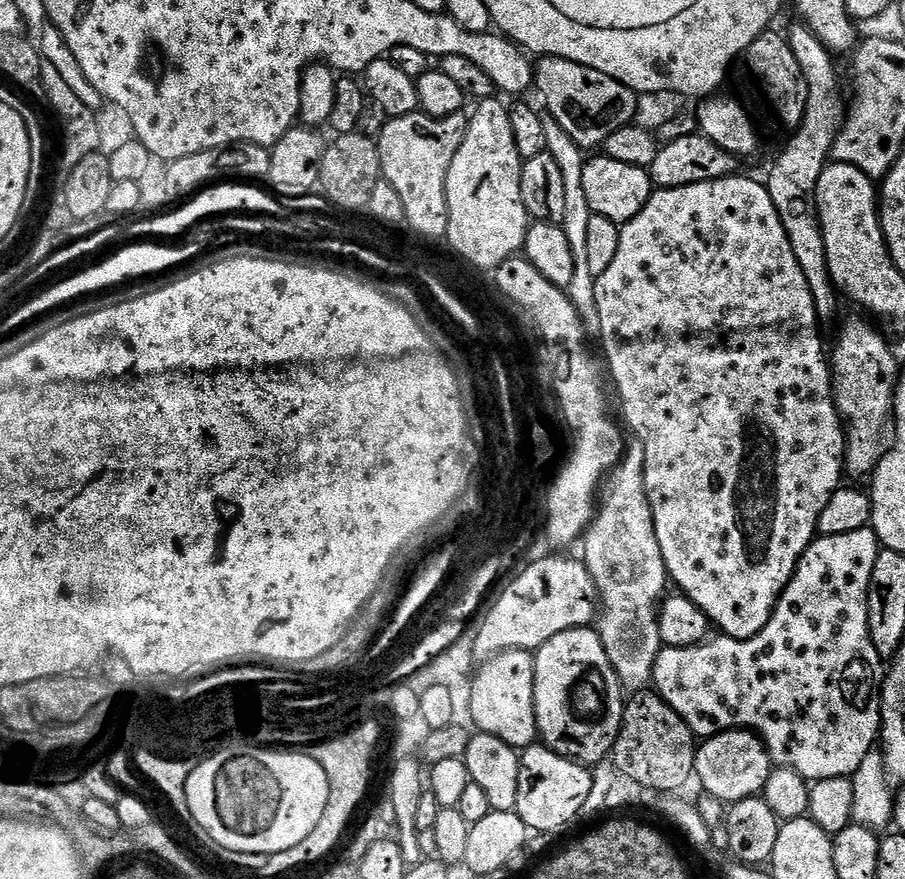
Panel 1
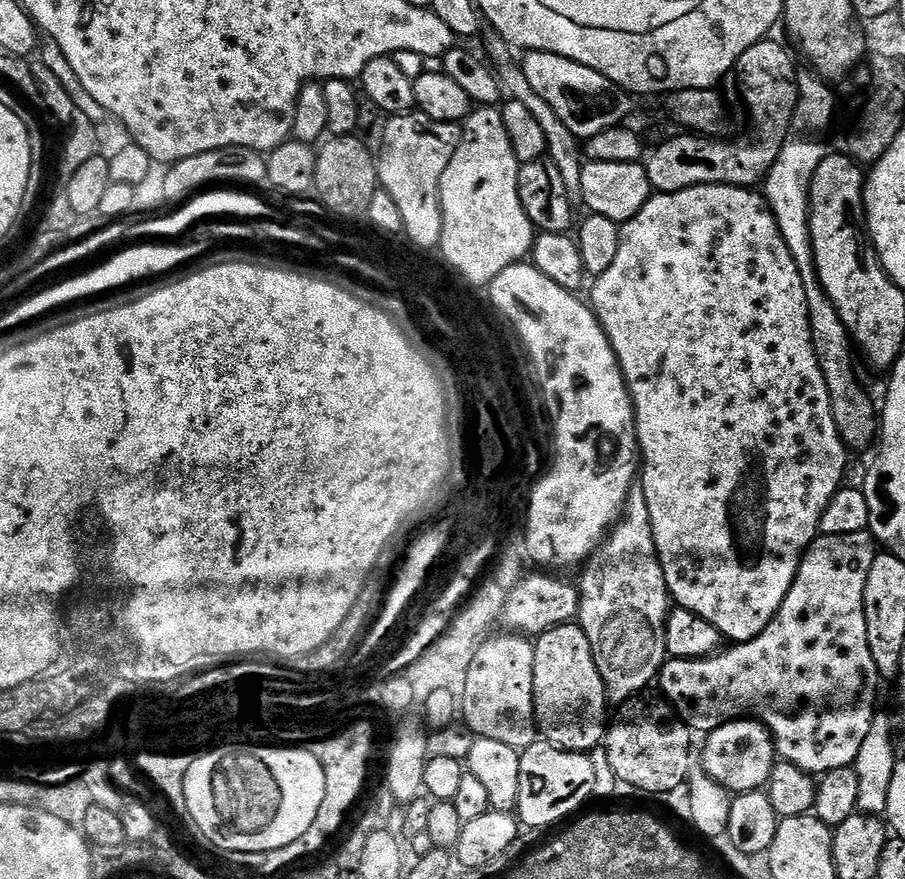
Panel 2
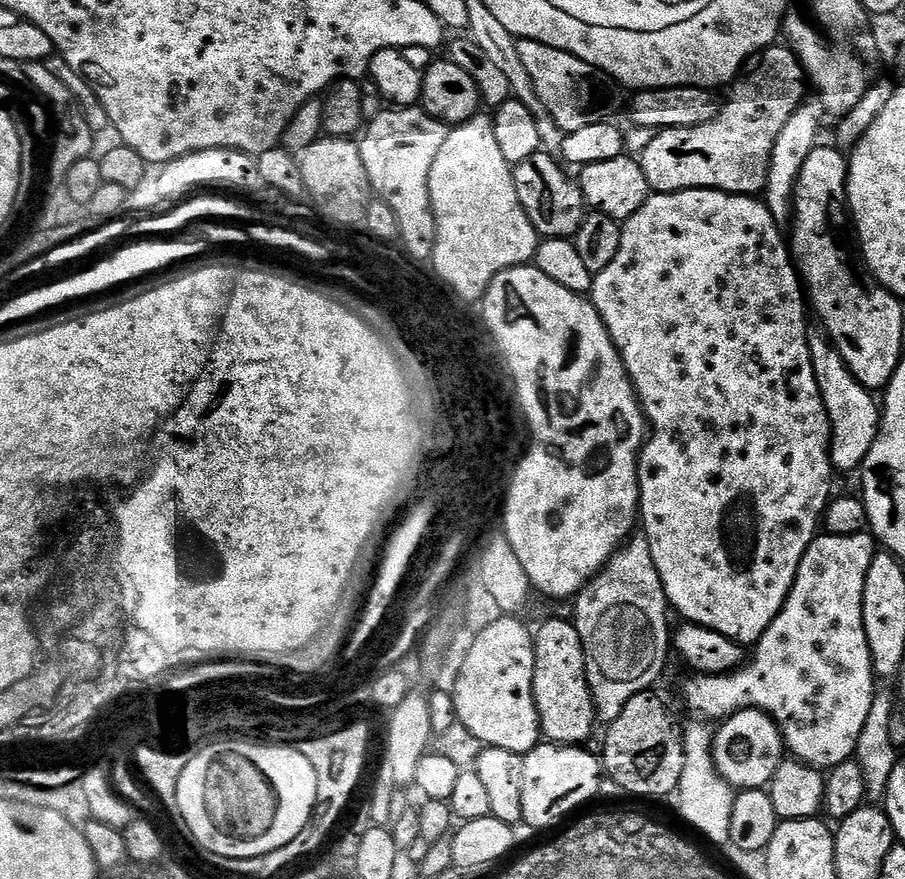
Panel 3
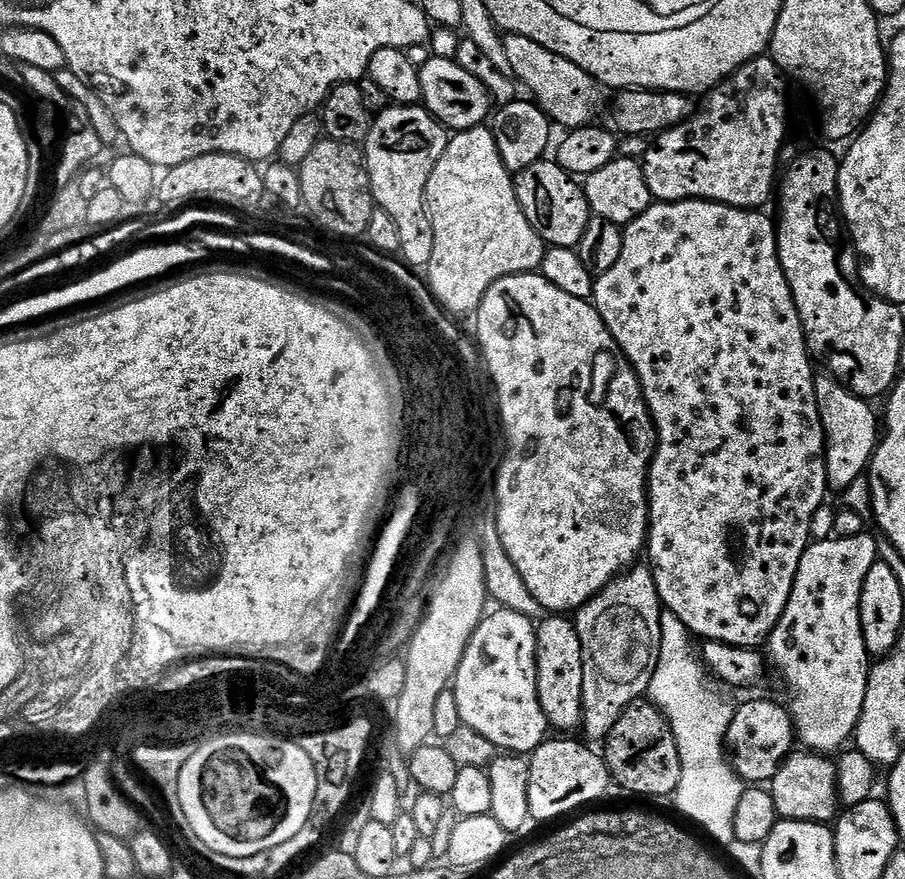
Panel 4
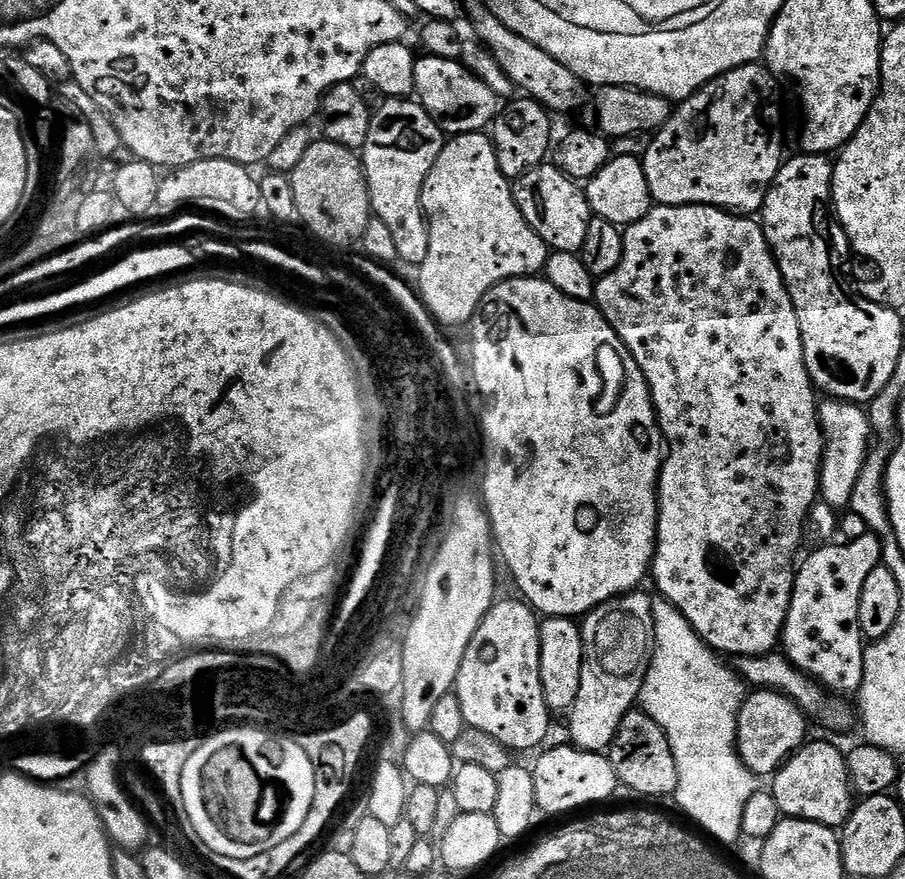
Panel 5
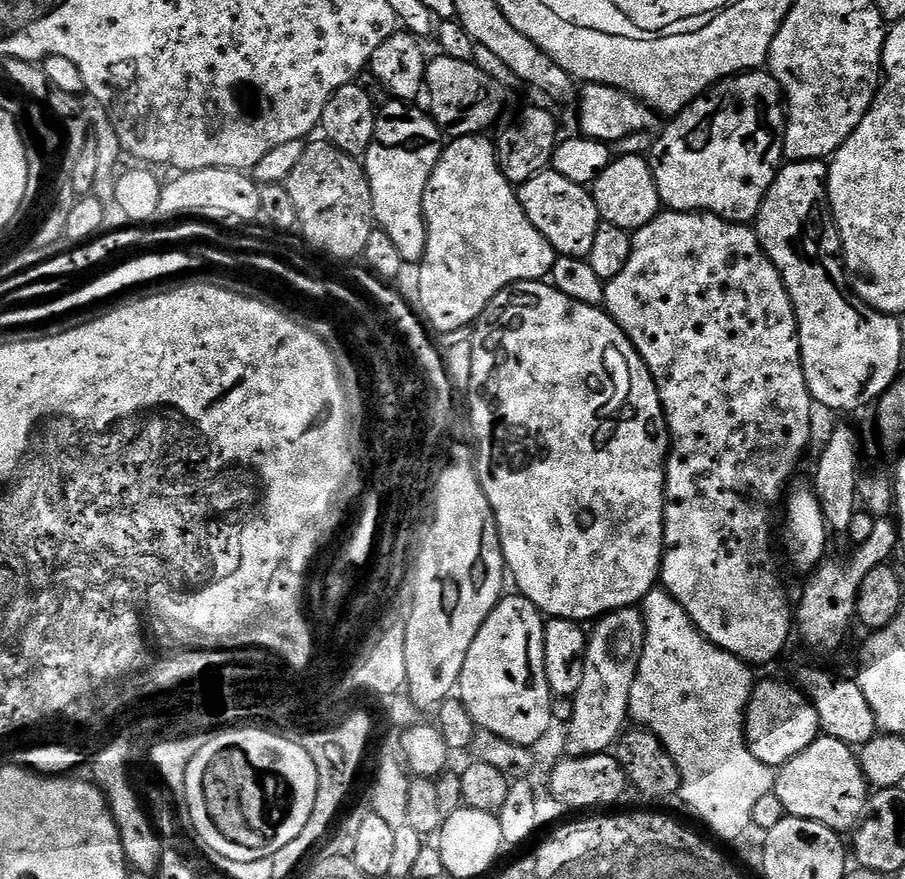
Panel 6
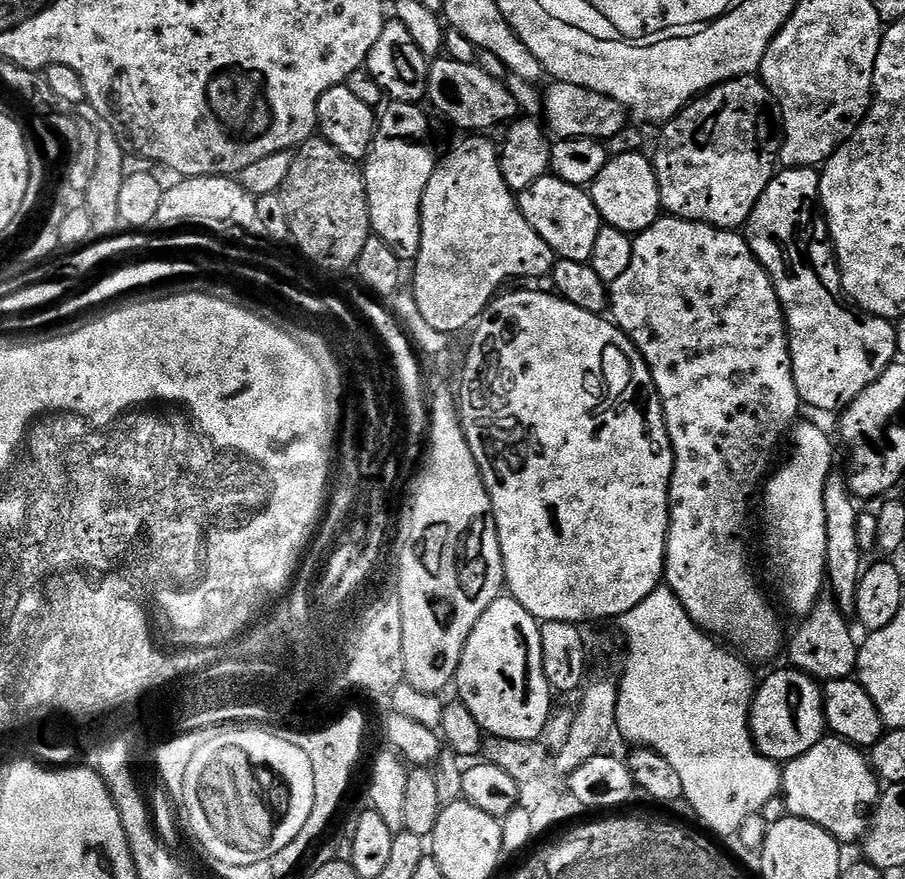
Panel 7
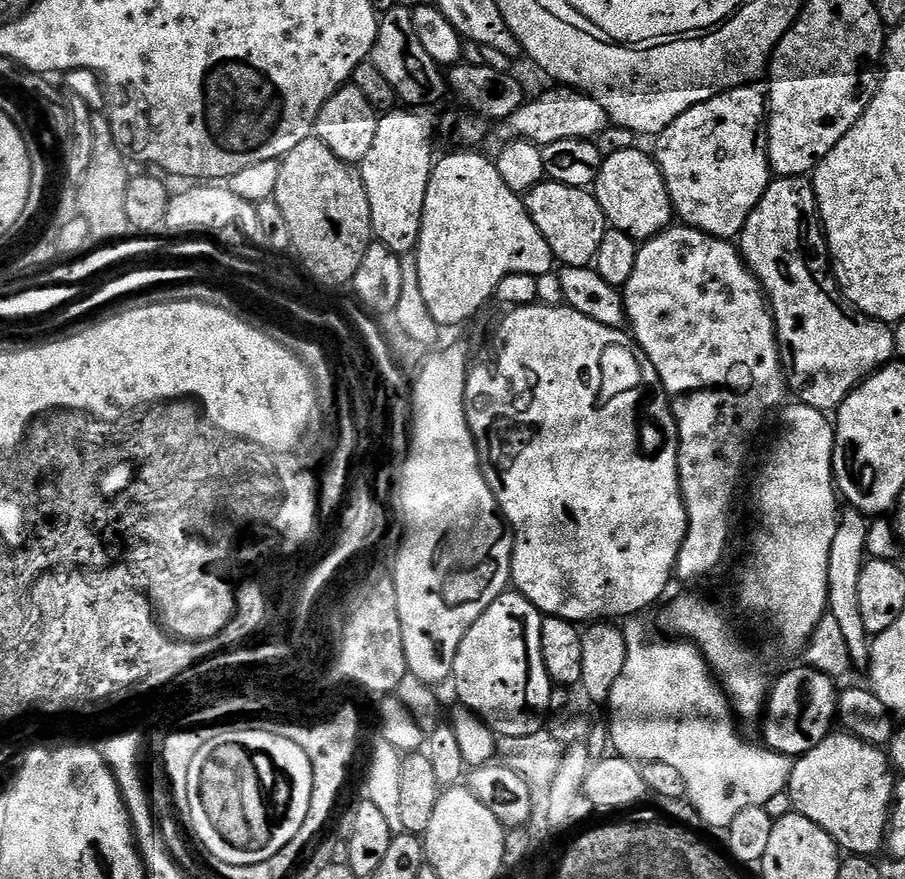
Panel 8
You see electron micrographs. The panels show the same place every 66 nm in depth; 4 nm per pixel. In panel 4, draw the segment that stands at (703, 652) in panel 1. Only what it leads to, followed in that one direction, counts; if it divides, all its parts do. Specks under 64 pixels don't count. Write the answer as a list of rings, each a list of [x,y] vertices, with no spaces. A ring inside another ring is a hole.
[[[868,535],[817,539],[809,543],[800,559],[786,610],[766,641],[767,663],[776,667],[777,674],[788,683],[788,692],[792,695],[792,701],[787,702],[786,709],[792,718],[795,739],[800,744],[804,743],[801,745],[805,749],[821,754],[839,753],[847,745],[844,743],[847,740],[849,743],[855,737],[858,718],[862,714],[862,702],[866,702],[870,657],[862,638],[860,599],[866,574],[870,574],[870,566],[878,563],[876,536]]]

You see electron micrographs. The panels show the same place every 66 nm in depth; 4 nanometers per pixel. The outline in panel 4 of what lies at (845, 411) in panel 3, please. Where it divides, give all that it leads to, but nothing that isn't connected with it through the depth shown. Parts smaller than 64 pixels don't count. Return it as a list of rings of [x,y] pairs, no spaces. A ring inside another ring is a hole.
[[[831,375],[815,377],[814,394],[818,402],[818,414],[824,431],[824,461],[828,475],[828,487],[832,490],[849,488],[853,482],[867,473],[868,464],[876,452],[878,443],[878,412],[871,408],[863,396],[855,396],[852,391]]]

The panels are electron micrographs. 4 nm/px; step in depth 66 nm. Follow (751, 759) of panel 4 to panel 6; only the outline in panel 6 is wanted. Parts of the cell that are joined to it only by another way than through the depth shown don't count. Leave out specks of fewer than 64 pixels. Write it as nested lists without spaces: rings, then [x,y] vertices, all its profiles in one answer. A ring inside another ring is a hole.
[[[786,680],[757,681],[753,685],[745,712],[744,738],[756,760],[768,767],[779,768],[810,746],[820,733],[817,711],[796,685]]]

